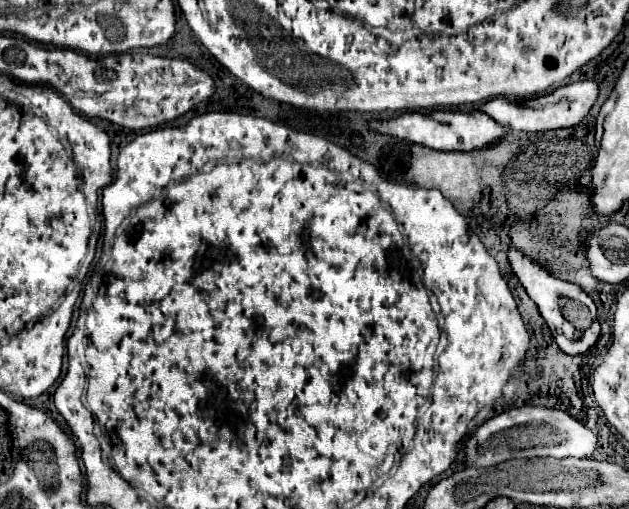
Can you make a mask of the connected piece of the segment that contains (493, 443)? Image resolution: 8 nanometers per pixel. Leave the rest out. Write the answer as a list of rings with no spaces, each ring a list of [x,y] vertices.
[[[522,407],[488,419],[466,439],[462,449],[468,467],[490,467],[520,457],[590,457],[598,435],[560,409]]]

